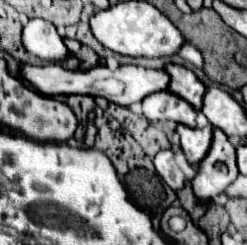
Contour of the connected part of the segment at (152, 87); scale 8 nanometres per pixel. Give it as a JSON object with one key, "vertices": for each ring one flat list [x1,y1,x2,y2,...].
{"vertices":[[20,64,20,76,46,96,58,96,58,94,104,96,106,100,120,104,120,106,138,104,148,94,154,94,154,92,168,88,168,72,166,70,152,70,152,68,142,68,142,66,118,66,116,70,110,70,106,66,98,66,98,68,90,68,90,70,72,72,72,70,64,70,58,64,46,64,46,66]]}

